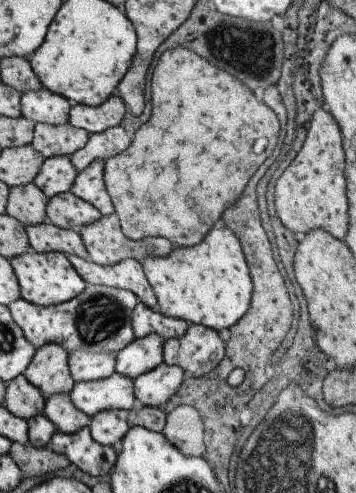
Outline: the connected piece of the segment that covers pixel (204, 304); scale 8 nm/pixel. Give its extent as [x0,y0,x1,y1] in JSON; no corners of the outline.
[142,227,253,332]

